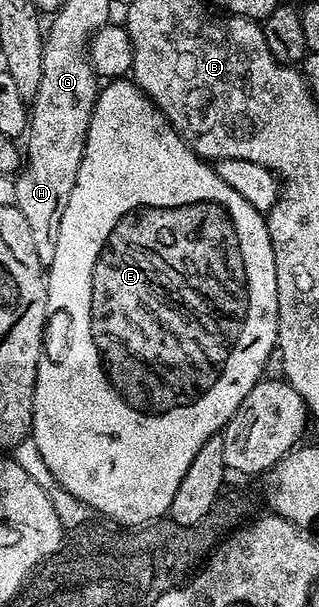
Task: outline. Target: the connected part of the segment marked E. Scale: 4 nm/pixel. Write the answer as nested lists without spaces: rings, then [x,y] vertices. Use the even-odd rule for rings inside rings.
[[[116,78],[99,89],[96,105],[93,108],[93,116],[89,122],[88,137],[85,138],[84,156],[81,158],[81,164],[78,166],[78,178],[74,190],[70,190],[70,202],[66,202],[66,210],[62,214],[62,222],[58,226],[58,246],[54,250],[52,263],[47,265],[46,279],[48,282],[48,303],[53,309],[61,308],[68,315],[68,345],[64,348],[64,357],[55,364],[48,358],[41,359],[36,375],[36,389],[34,390],[34,410],[32,411],[32,423],[40,428],[38,441],[41,450],[43,462],[49,467],[50,473],[53,474],[57,483],[66,491],[73,495],[91,510],[93,513],[101,512],[108,520],[113,520],[116,526],[143,526],[153,523],[161,518],[168,516],[170,502],[174,502],[174,494],[178,494],[178,485],[182,483],[182,478],[186,470],[190,470],[190,462],[194,462],[194,454],[202,450],[202,446],[211,436],[217,435],[227,424],[230,418],[242,406],[242,398],[254,390],[254,386],[265,375],[268,367],[268,360],[274,353],[276,346],[276,327],[278,326],[278,282],[274,274],[274,250],[270,246],[270,234],[265,217],[250,202],[222,178],[218,178],[215,167],[206,163],[201,157],[197,156],[191,148],[188,147],[185,140],[179,136],[172,127],[169,126],[168,120],[161,112],[156,111],[156,103],[150,97],[144,95],[135,83],[128,78]]]

